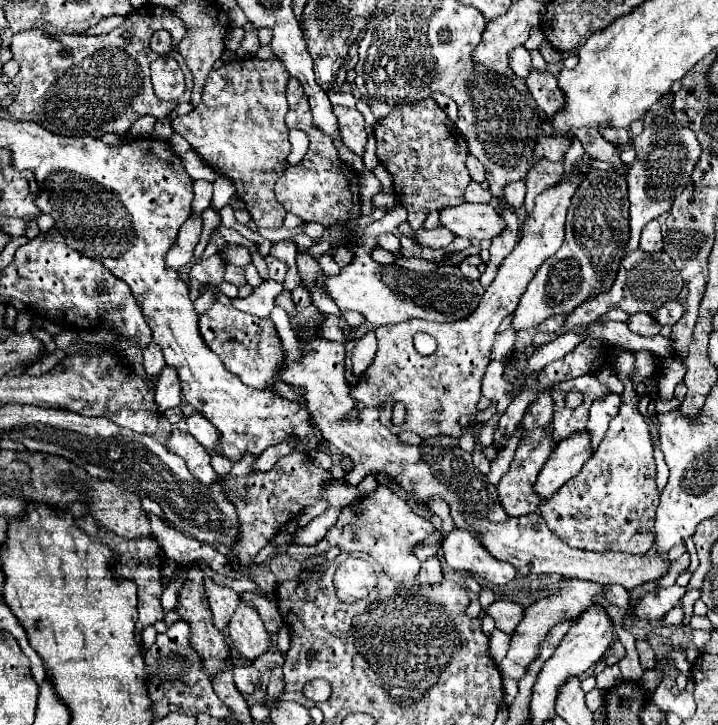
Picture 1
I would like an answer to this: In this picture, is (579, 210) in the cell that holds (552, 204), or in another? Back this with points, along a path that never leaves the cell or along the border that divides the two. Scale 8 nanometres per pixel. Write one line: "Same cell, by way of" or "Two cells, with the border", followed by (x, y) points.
Two cells, with the border (547, 259), (554, 256), (563, 245), (567, 210), (571, 205), (571, 200), (577, 188), (581, 185), (584, 177), (590, 172)

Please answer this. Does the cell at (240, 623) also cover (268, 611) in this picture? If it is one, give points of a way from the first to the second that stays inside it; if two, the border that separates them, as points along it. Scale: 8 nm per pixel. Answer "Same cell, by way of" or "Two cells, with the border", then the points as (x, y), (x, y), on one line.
Two cells, with the border (240, 599), (254, 605), (261, 620), (264, 622), (267, 632), (274, 638)

